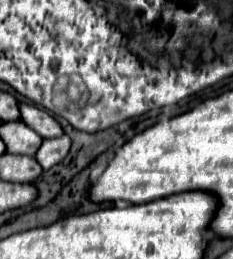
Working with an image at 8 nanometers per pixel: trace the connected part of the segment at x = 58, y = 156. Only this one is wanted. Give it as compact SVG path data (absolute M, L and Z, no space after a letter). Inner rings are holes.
M68 135L64 137L54 137L54 139L44 139L44 145L40 147L40 153L36 153L36 161L40 161L40 165L48 171L54 165L58 165L60 161L64 161L64 157L70 153L72 141Z

